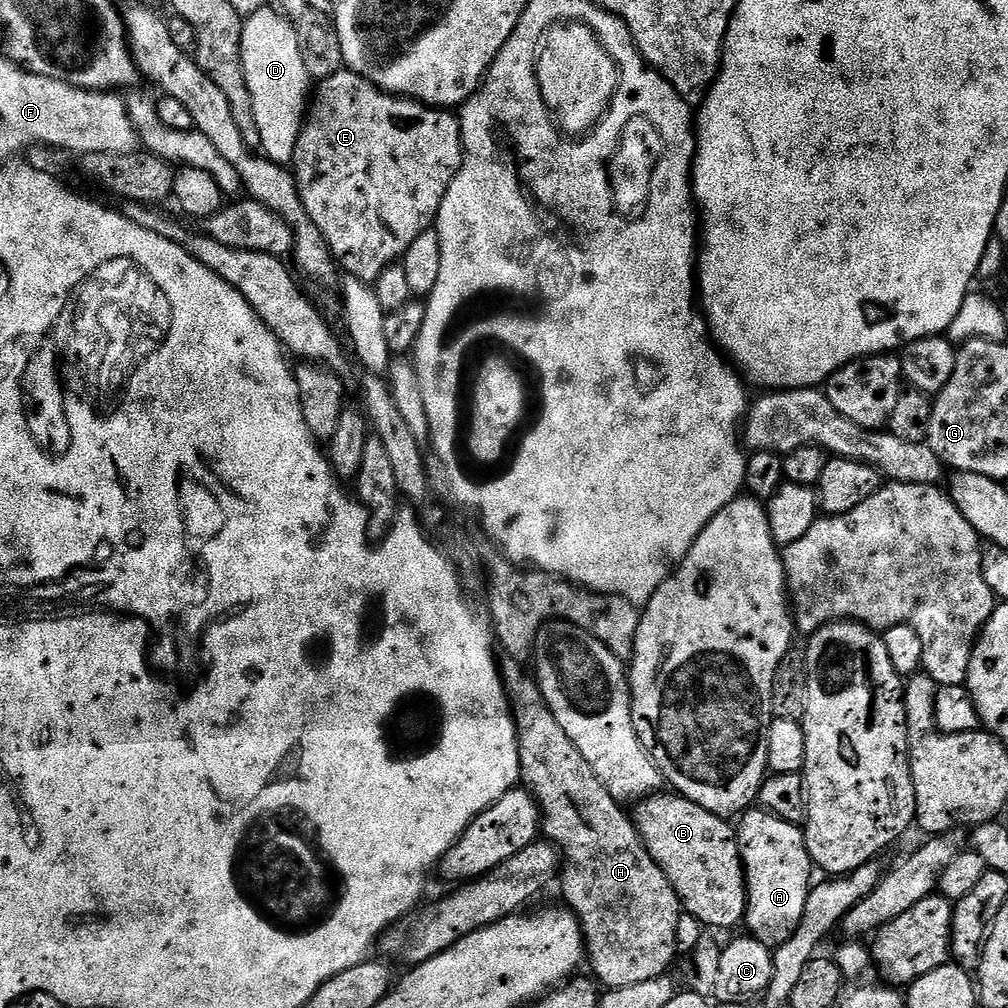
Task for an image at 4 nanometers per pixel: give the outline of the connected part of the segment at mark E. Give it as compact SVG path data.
M351 70L336 72L330 78L319 81L317 88L307 105L307 113L298 134L297 148L293 152L290 165L294 173L296 189L302 198L302 206L308 211L308 217L318 226L322 238L328 244L332 259L347 275L375 285L382 270L397 263L404 257L406 250L410 250L414 238L418 238L418 234L422 234L427 228L435 225L436 216L440 213L442 206L442 198L446 198L446 190L450 190L450 182L454 182L464 161L464 139L460 133L460 117L452 110L433 108L427 104L421 104L419 100L409 100L406 96L394 96L390 92L384 92Z

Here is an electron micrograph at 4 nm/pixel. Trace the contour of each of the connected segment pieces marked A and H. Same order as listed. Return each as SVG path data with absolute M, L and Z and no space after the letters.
M759 806L743 813L740 822L736 828L736 841L740 847L740 861L744 863L744 880L748 883L748 909L744 912L742 924L743 927L748 927L746 932L749 937L768 949L775 950L794 935L797 926L802 922L808 891L814 884L814 865L806 850L804 829L801 825L786 822Z
M508 662L502 668L502 683L516 722L520 778L523 787L540 804L543 835L560 850L562 871L558 876L558 885L564 891L563 903L572 909L580 929L584 931L586 960L589 965L592 963L591 975L608 990L657 980L671 969L668 967L676 956L676 935L680 932L682 917L680 900L662 866L658 866L646 850L633 817L629 813L627 816L620 809L623 808L621 801L615 800L610 790L598 782L598 774L590 770L590 762L582 758L582 753L574 742L570 742L566 730L558 726L558 718L554 718L550 706L546 706L540 685L529 673L528 676L524 673L524 668L525 665L520 662Z

